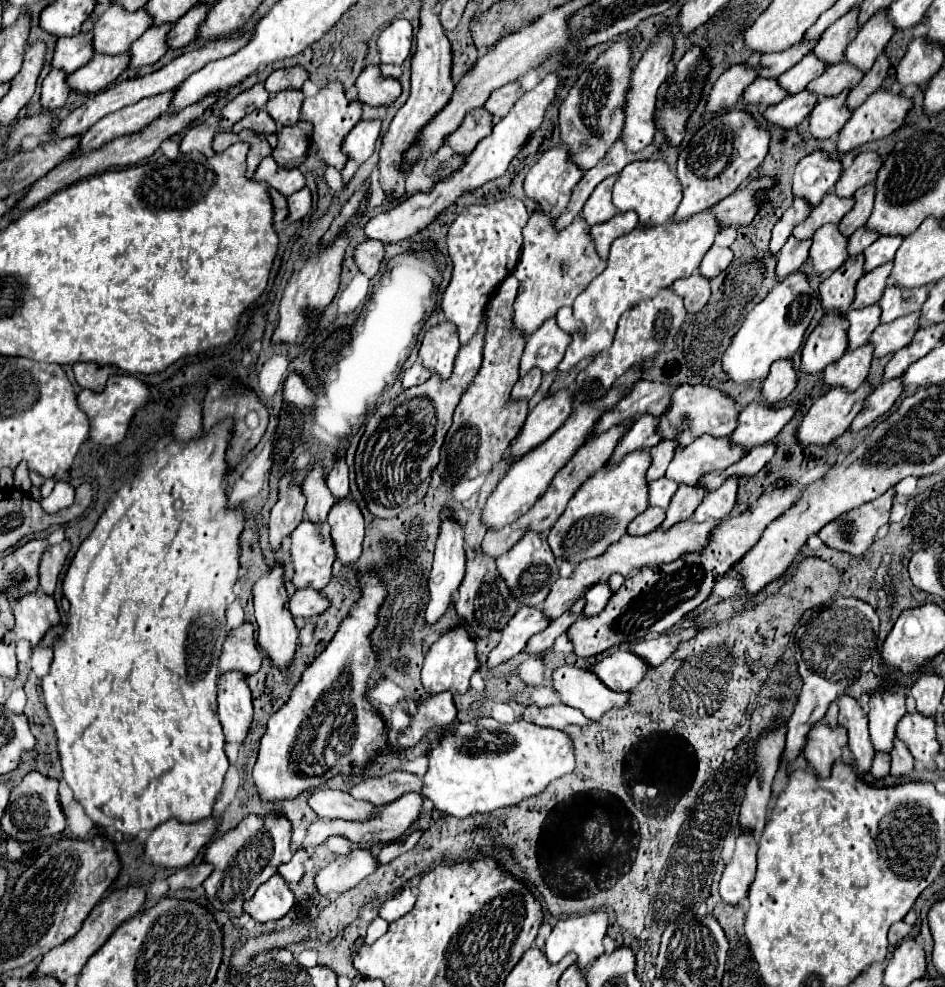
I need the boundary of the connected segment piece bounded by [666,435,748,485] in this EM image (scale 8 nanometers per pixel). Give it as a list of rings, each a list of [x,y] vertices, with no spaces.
[[[702,435],[688,447],[676,451],[666,471],[666,477],[682,485],[694,485],[702,475],[730,467],[732,463],[740,461],[746,453],[746,447],[736,447],[734,443],[728,443],[728,437]]]

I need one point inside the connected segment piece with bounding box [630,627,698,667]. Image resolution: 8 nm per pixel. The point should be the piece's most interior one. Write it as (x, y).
(654, 651)

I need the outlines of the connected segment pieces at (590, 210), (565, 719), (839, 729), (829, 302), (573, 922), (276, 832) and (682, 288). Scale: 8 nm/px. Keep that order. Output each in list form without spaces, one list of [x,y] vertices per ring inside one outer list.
[[[612,175],[608,179],[604,179],[594,189],[594,193],[590,195],[590,199],[586,201],[582,217],[586,219],[586,223],[590,227],[596,225],[596,223],[604,223],[604,221],[608,221],[608,219],[612,219],[616,215],[616,207],[612,203],[612,187],[614,187],[616,179],[618,179],[618,175]]]
[[[568,705],[544,707],[530,721],[540,725],[540,727],[552,727],[552,729],[564,729],[570,723],[574,723],[574,725],[588,725],[590,723],[590,719],[586,719],[578,709],[568,707]]]
[[[818,721],[808,731],[804,757],[808,759],[808,765],[818,777],[828,777],[832,763],[842,757],[844,745],[846,745],[846,731],[842,725],[830,727]]]
[[[848,257],[828,279],[820,283],[820,297],[826,311],[846,313],[854,299],[856,281],[864,275],[864,257]]]
[[[590,911],[574,917],[558,919],[550,937],[546,939],[544,953],[550,963],[558,963],[566,953],[578,953],[580,969],[586,969],[604,953],[604,935],[608,927],[606,911]]]
[[[250,813],[238,823],[238,827],[228,831],[224,837],[214,839],[204,853],[204,861],[212,863],[214,871],[202,883],[206,889],[206,897],[212,901],[212,905],[216,909],[242,915],[242,903],[250,899],[256,889],[276,873],[280,863],[292,857],[290,839],[292,825],[282,813],[272,813],[266,817]]]
[[[692,273],[686,279],[678,279],[676,283],[672,283],[672,289],[682,297],[688,313],[698,313],[710,297],[710,283],[698,273]]]

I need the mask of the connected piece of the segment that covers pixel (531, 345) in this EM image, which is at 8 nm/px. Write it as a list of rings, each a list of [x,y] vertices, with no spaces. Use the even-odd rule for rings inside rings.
[[[556,317],[548,319],[548,323],[542,323],[538,331],[526,339],[520,375],[526,375],[532,367],[540,367],[544,373],[556,369],[570,341],[570,335],[560,331],[556,325]]]

